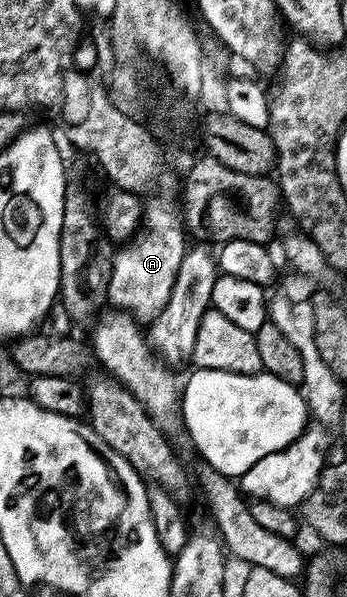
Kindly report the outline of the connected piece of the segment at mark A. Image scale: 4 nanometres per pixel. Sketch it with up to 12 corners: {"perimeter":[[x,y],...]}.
{"perimeter":[[172,199],[144,204],[117,252],[107,293],[150,324],[187,250]]}

